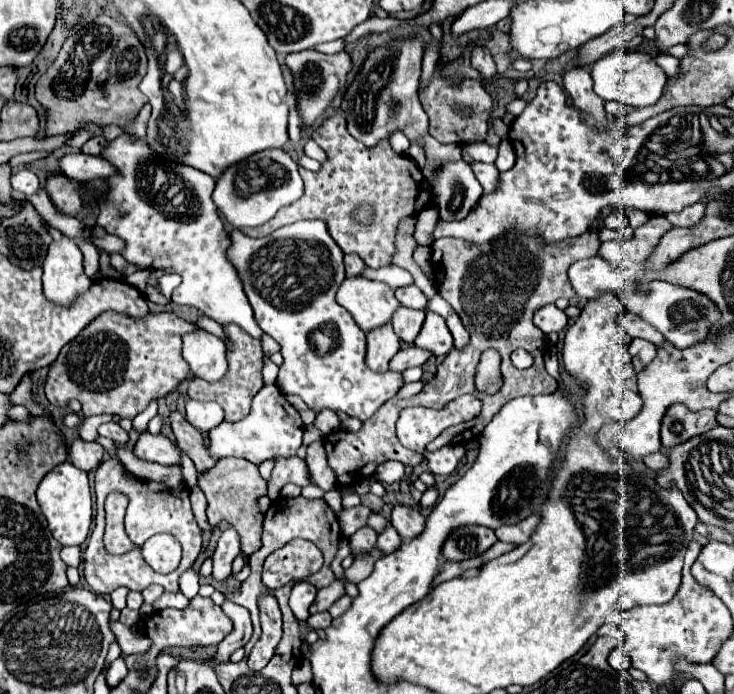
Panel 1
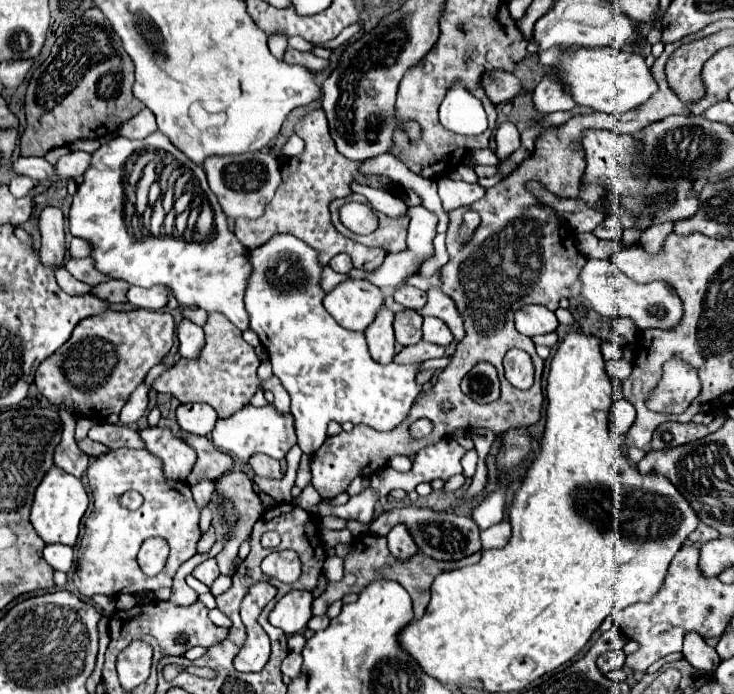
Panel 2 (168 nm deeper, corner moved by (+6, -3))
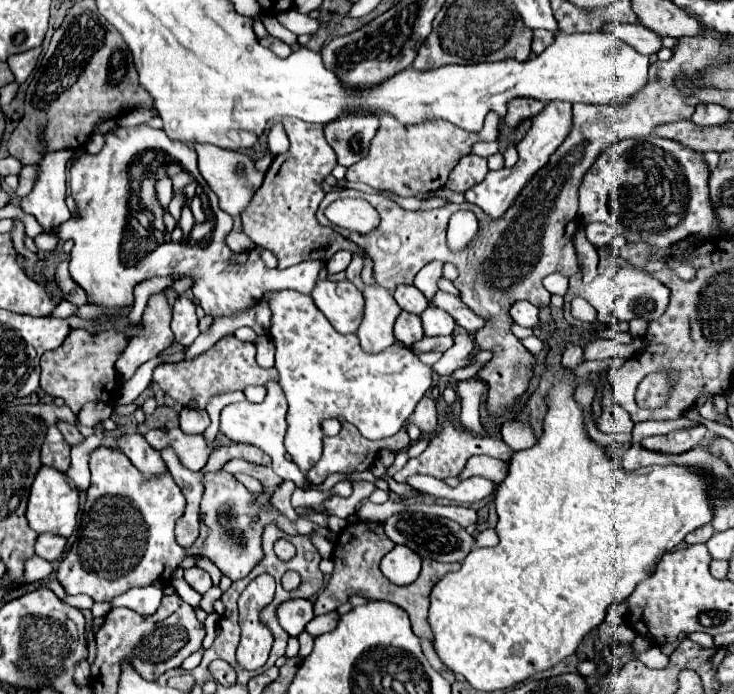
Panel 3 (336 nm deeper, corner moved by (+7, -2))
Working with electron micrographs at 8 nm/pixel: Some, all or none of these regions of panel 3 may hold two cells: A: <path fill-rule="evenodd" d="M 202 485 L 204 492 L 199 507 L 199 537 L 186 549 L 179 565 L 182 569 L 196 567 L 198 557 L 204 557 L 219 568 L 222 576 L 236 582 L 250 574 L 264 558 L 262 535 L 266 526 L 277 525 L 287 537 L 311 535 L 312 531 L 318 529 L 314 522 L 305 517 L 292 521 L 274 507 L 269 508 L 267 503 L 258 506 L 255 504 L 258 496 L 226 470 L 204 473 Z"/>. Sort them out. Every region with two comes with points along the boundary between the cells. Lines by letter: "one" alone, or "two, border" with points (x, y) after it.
A: one

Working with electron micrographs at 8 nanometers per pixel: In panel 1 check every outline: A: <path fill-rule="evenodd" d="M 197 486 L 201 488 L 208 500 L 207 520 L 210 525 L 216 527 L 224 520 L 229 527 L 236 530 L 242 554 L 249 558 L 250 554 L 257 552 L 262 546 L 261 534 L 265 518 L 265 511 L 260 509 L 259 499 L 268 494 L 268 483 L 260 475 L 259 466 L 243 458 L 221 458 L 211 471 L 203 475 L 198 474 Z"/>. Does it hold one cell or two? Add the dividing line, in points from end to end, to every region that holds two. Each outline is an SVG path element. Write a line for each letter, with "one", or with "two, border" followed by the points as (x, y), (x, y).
A: one

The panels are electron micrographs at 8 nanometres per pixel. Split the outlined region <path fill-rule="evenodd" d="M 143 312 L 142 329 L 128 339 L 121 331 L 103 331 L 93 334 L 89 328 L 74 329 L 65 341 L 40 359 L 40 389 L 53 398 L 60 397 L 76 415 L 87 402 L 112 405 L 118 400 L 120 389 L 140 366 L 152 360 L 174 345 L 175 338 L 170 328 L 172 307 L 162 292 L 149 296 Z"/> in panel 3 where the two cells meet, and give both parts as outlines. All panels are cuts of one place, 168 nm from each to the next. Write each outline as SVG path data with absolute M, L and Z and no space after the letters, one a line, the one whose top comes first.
M163 291L149 296L146 305L142 320L143 330L128 339L127 347L115 362L120 387L135 375L142 364L159 356L176 342L170 328L172 307Z
M89 328L70 331L59 348L41 356L39 388L53 398L62 398L76 415L87 402L112 405L121 389L115 362L127 343L128 338L121 331L109 329L95 334Z

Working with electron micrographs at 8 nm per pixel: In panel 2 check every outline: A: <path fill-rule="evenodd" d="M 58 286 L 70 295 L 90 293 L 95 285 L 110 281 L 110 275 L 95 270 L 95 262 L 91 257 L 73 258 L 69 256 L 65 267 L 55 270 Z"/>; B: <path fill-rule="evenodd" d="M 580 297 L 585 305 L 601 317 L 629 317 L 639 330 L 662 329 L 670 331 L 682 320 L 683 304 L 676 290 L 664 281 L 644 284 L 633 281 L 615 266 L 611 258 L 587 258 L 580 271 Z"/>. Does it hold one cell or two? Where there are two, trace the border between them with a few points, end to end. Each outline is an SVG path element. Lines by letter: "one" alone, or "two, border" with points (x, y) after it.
A: two, border (65, 267), (79, 281), (87, 282), (93, 286)
B: one

